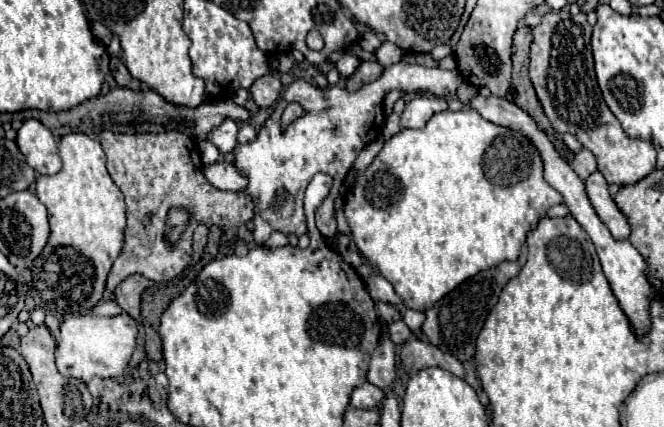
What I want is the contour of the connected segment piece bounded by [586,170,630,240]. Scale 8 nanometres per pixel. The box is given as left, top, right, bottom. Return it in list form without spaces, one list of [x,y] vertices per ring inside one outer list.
[[[596,170],[586,178],[586,192],[588,198],[596,210],[596,214],[600,216],[600,220],[606,224],[606,228],[612,232],[614,238],[624,240],[630,236],[630,226],[626,216],[618,210],[616,202],[612,200],[610,192],[608,192],[608,184],[604,180],[604,176]]]

